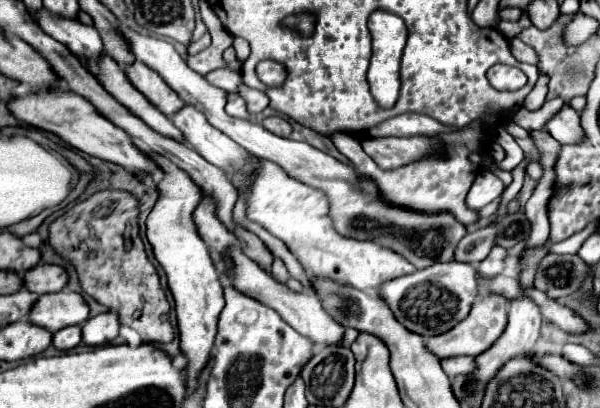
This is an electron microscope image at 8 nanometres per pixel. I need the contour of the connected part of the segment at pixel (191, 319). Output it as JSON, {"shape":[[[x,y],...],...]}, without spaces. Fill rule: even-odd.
{"shape":[[[151,154],[151,158],[161,166],[165,176],[159,182],[161,198],[157,200],[157,204],[153,206],[147,218],[147,240],[153,246],[153,254],[157,262],[163,266],[167,274],[167,284],[175,300],[179,346],[187,360],[185,366],[187,384],[195,384],[199,374],[211,360],[211,348],[217,334],[217,320],[225,306],[223,288],[221,288],[219,274],[211,262],[209,250],[199,238],[197,228],[191,220],[191,212],[199,202],[197,184],[169,160],[163,160],[161,156],[155,154]]]}

